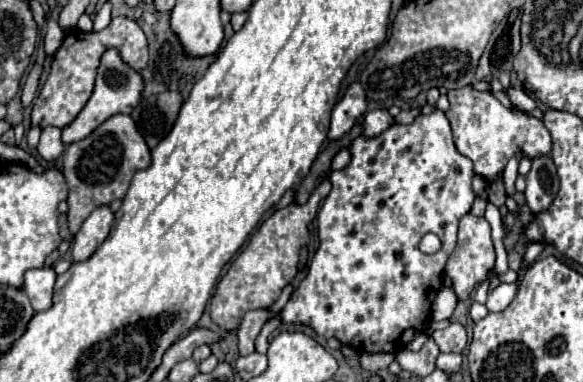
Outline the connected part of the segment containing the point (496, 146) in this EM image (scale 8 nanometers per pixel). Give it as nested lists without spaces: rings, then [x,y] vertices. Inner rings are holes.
[[[458,88],[448,92],[448,100],[450,108],[446,112],[446,118],[450,120],[456,148],[460,154],[468,156],[474,162],[474,172],[482,176],[488,184],[500,178],[508,158],[518,152],[522,152],[530,160],[534,160],[534,156],[550,156],[552,138],[542,120],[514,106],[504,106],[492,92]]]

